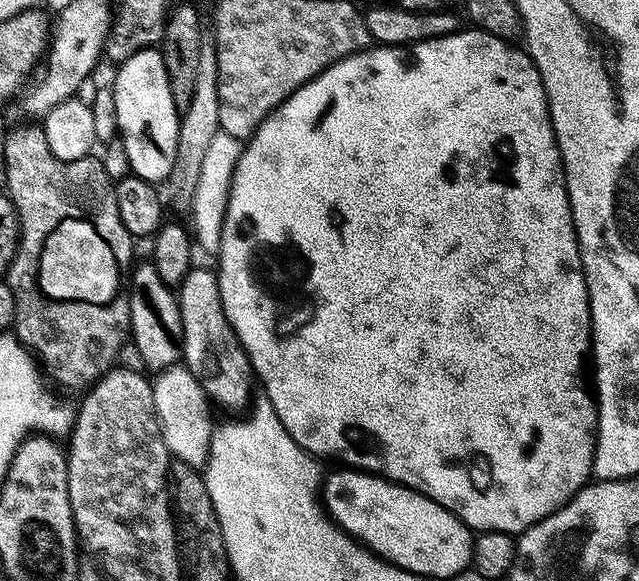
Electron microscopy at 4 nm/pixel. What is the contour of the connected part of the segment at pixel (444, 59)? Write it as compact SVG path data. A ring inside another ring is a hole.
M461 29L461 30L459 30L459 31L457 31L457 32L456 32L456 34L455 34L455 35L443 35L443 36L442 36L442 37L438 37L438 38L437 38L437 39L427 39L427 40L426 40L426 41L422 41L422 42L421 42L421 43L409 43L409 44L408 44L408 46L406 46L406 47L386 47L386 46L383 46L383 45L372 45L372 46L370 46L370 47L368 47L368 49L367 49L367 50L359 50L359 51L356 51L356 52L354 52L354 53L352 53L352 54L351 54L351 55L348 55L348 56L346 56L346 57L345 57L345 58L344 58L344 59L340 59L340 60L338 60L338 61L337 61L337 62L336 62L336 63L334 63L334 64L331 64L331 65L330 65L330 66L329 66L329 67L328 67L328 68L326 68L326 69L325 69L325 70L324 70L324 71L323 71L323 72L321 72L321 74L320 74L320 75L318 75L318 76L316 76L316 78L315 78L315 79L311 79L311 80L309 80L309 82L308 82L308 83L304 83L304 84L302 84L302 86L301 86L301 87L300 87L300 88L298 88L298 89L297 89L297 90L296 90L296 91L295 91L295 92L293 92L293 94L292 94L292 95L291 95L291 96L289 96L289 98L288 98L288 99L287 99L287 100L285 100L285 102L284 102L284 103L282 103L282 104L281 104L281 105L280 105L280 106L279 106L279 107L277 107L277 109L276 109L276 110L274 110L274 111L272 111L272 112L270 112L270 113L269 113L269 115L268 115L268 116L266 116L266 117L265 117L265 119L264 119L264 120L263 120L263 121L261 121L261 123L260 123L260 127L259 127L259 128L257 128L257 130L256 130L256 131L255 131L255 132L253 132L253 134L252 134L252 135L251 135L251 138L250 138L250 139L248 139L248 140L247 140L247 142L245 142L245 143L244 143L244 144L243 144L243 147L242 147L242 150L241 150L241 152L240 152L240 160L239 160L239 161L237 161L237 162L236 162L236 168L235 168L235 169L234 169L234 177L233 177L233 178L232 178L232 184L231 184L231 185L230 185L230 193L229 193L229 194L228 194L228 204L227 204L227 205L226 205L226 217L225 217L225 218L224 218L224 224L223 224L223 225L222 225L222 237L221 237L221 238L220 238L220 249L219 249L219 252L218 252L218 258L220 258L220 267L219 267L219 266L218 266L218 278L219 278L219 281L220 281L220 296L221 296L221 297L222 297L222 309L223 309L223 310L224 310L224 312L225 312L225 313L226 313L226 317L227 317L227 318L228 318L228 320L229 320L229 321L230 321L230 325L231 325L231 326L232 326L232 328L233 328L233 329L234 329L234 333L235 333L235 334L236 334L236 336L237 336L237 337L238 337L238 341L239 341L239 342L240 342L240 344L241 344L241 345L242 345L242 346L244 346L244 351L245 351L245 352L246 352L246 353L247 353L247 355L248 355L248 360L250 360L250 361L251 361L251 362L252 362L252 370L253 370L253 372L254 372L254 375L255 375L255 378L256 378L256 379L257 379L257 380L258 380L258 383L259 383L259 386L260 386L260 383L261 383L261 385L262 385L262 386L264 386L264 391L263 391L263 394L264 394L264 395L265 395L265 396L266 396L266 398L268 398L268 400L269 400L269 401L270 401L270 405L274 405L274 413L278 413L278 421L282 421L282 425L283 425L283 426L284 426L284 428L285 428L285 429L286 429L286 433L290 433L290 437L294 437L294 441L298 441L298 445L299 445L299 446L300 446L300 448L301 448L301 449L303 449L303 450L304 450L304 451L307 451L307 452L308 452L308 454L309 454L309 455L311 455L311 456L313 456L313 457L321 457L321 456L320 456L320 455L325 455L325 457L326 457L326 458L328 458L328 459L341 459L341 461L342 461L342 462L344 462L344 463L341 463L341 464L344 464L344 465L347 465L347 466L348 466L348 467L349 467L349 468L352 468L352 469L359 469L359 470L362 470L362 471L367 471L367 472L369 472L369 473L371 473L371 474L373 474L373 475L378 475L378 476L381 476L381 477L383 477L383 478L385 478L385 479L390 479L390 480L392 480L392 482L394 482L394 483L401 483L401 484L402 484L402 485L403 485L403 486L404 486L404 487L413 487L413 488L414 488L414 490L415 490L415 491L417 491L417 492L418 492L418 493L422 493L422 494L423 494L423 495L425 495L425 496L426 496L426 497L430 497L430 498L431 498L431 499L433 499L433 500L434 500L434 501L438 501L438 505L442 505L442 506L443 506L443 507L445 507L445 509L447 509L447 511L449 511L449 512L450 512L450 513L454 513L454 514L455 514L455 515L456 515L456 516L458 516L458 517L459 517L459 519L461 519L461 521L462 521L462 522L463 522L463 523L465 523L465 524L466 524L466 525L467 525L467 527L470 527L470 528L472 528L472 530L473 530L473 532L476 532L476 533L479 533L479 532L481 532L481 531L501 531L501 532L502 532L502 533L506 533L506 534L507 534L507 535L511 535L511 536L515 536L515 535L516 535L516 534L517 534L517 533L519 533L519 532L521 532L521 531L524 531L524 530L526 530L526 529L527 529L527 528L528 528L528 527L532 527L532 526L533 526L533 525L534 525L534 524L536 524L536 523L537 523L537 522L538 522L538 521L542 521L542 520L543 520L543 519L545 519L545 518L546 518L546 517L550 517L550 516L551 516L551 515L553 515L553 514L554 514L554 513L555 513L555 511L556 511L556 510L558 510L558 508L560 508L560 507L565 507L565 505L566 505L566 504L568 504L568 503L569 503L569 502L570 502L570 500L572 500L572 499L573 499L573 497L574 497L574 496L575 496L575 495L576 495L576 494L577 494L577 493L578 493L578 492L580 492L580 490L582 490L582 488L583 488L583 487L587 487L587 486L588 486L588 484L589 484L589 482L590 482L590 480L591 480L591 479L592 479L592 478L593 478L593 473L592 473L592 462L593 462L593 461L594 461L594 453L595 453L595 452L596 452L596 433L597 433L597 430L598 430L598 404L597 404L597 402L596 402L596 400L595 400L595 398L594 398L594 395L593 395L593 392L592 392L592 391L591 391L591 390L590 390L590 383L589 383L589 380L588 380L588 383L587 383L587 381L586 381L586 380L584 380L584 359L585 359L585 363L586 363L586 360L587 360L587 359L588 359L588 358L589 358L589 355L590 355L590 348L591 348L591 346L592 346L592 314L591 314L591 313L590 313L590 301L589 301L589 300L588 300L588 286L587 286L587 285L586 285L586 276L584 276L584 266L583 266L583 265L582 265L582 257L581 257L581 256L580 256L580 246L579 246L579 245L578 245L578 241L577 241L577 240L576 240L576 230L575 230L575 229L574 229L574 221L573 221L573 220L572 220L572 210L571 210L571 209L570 209L570 201L569 201L569 200L568 200L568 186L567 186L567 185L566 185L566 181L565 181L565 180L564 180L564 163L563 163L563 161L562 161L562 160L561 160L561 159L560 159L560 150L559 150L559 149L558 149L558 145L557 145L557 144L556 144L556 134L555 134L555 133L554 133L554 129L553 129L553 128L552 128L552 118L551 118L551 117L550 117L550 113L549 113L549 112L548 112L548 98L547 98L547 97L546 97L546 93L545 93L545 92L544 92L544 86L543 86L543 85L542 85L542 77L541 77L541 76L540 76L540 74L539 74L539 73L538 73L538 69L537 69L537 68L536 68L536 66L535 66L535 65L534 65L534 61L533 61L533 60L532 60L532 59L531 59L531 57L530 57L530 56L528 56L528 53L527 53L527 50L524 50L524 49L521 49L521 48L520 48L520 47L519 47L519 46L517 46L517 47L518 47L518 48L516 48L516 47L512 47L512 46L516 46L516 45L513 45L513 44L512 44L512 43L511 43L511 42L509 42L509 40L507 40L507 39L499 39L499 38L498 38L498 37L494 37L494 36L493 36L493 35L491 35L491 34L490 34L490 33L486 33L486 32L485 32L485 31L477 31L477 30L475 30L475 29Z

